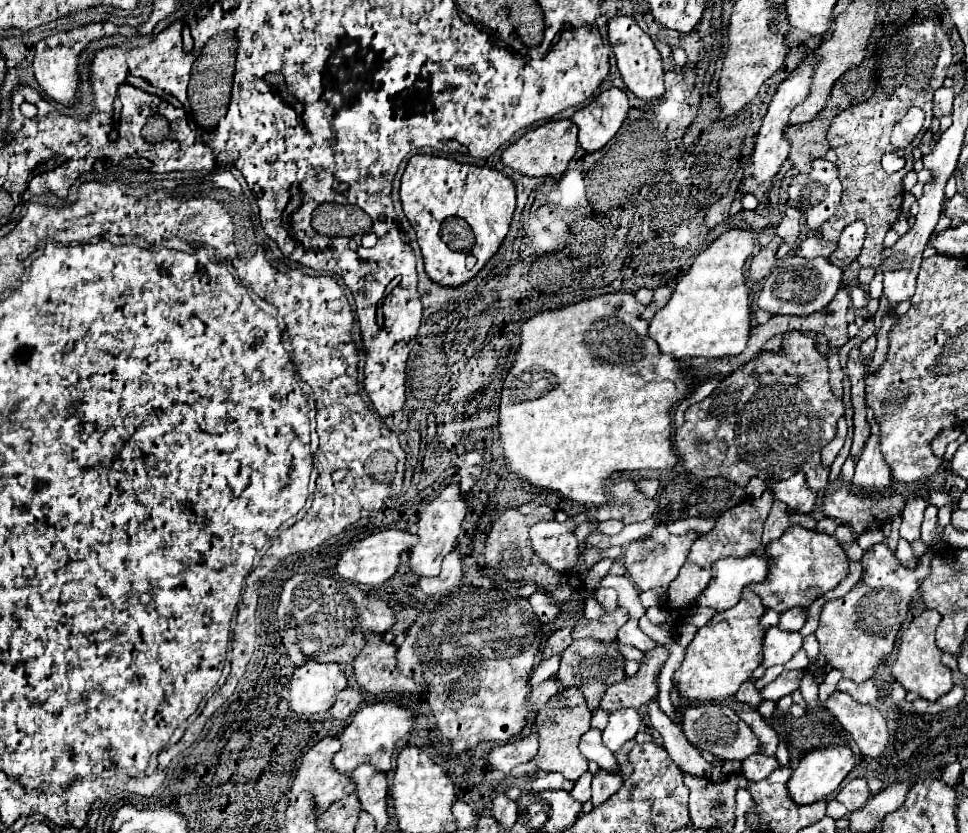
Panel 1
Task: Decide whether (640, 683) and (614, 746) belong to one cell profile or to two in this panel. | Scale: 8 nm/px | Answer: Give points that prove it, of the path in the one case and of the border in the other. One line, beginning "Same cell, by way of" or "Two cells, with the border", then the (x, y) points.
Two cells, with the border (610, 714), (613, 714), (614, 711), (619, 711), (620, 709), (625, 708), (634, 708), (641, 711)

